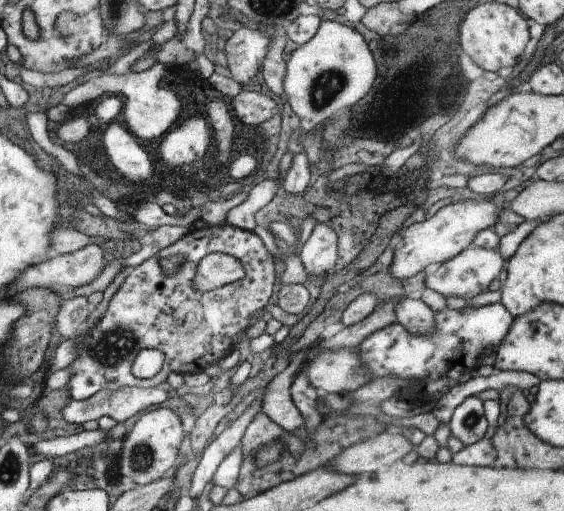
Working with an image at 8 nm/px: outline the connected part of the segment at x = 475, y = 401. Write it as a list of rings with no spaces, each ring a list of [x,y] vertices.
[[[476,395],[464,399],[449,422],[452,436],[464,445],[473,445],[484,438],[489,427],[484,414],[483,401]]]

